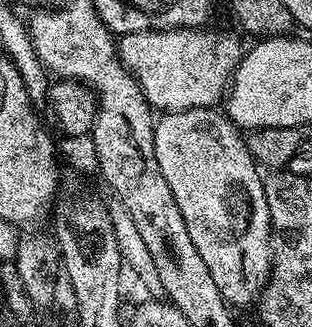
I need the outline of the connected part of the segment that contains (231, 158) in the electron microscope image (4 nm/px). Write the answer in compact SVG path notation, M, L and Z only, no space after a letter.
M192 110L167 114L162 117L163 121L154 125L155 130L155 157L161 166L161 174L165 174L165 182L169 182L169 190L173 190L173 198L177 198L177 210L181 210L181 218L189 230L189 238L193 238L193 246L197 246L197 254L201 254L201 262L209 269L209 275L213 277L213 282L217 285L217 290L221 290L223 299L227 301L232 309L247 308L260 299L261 293L266 285L267 277L271 270L271 219L269 218L269 206L265 198L263 189L265 180L257 167L255 160L249 154L246 139L240 131L232 124L226 115L215 110Z

